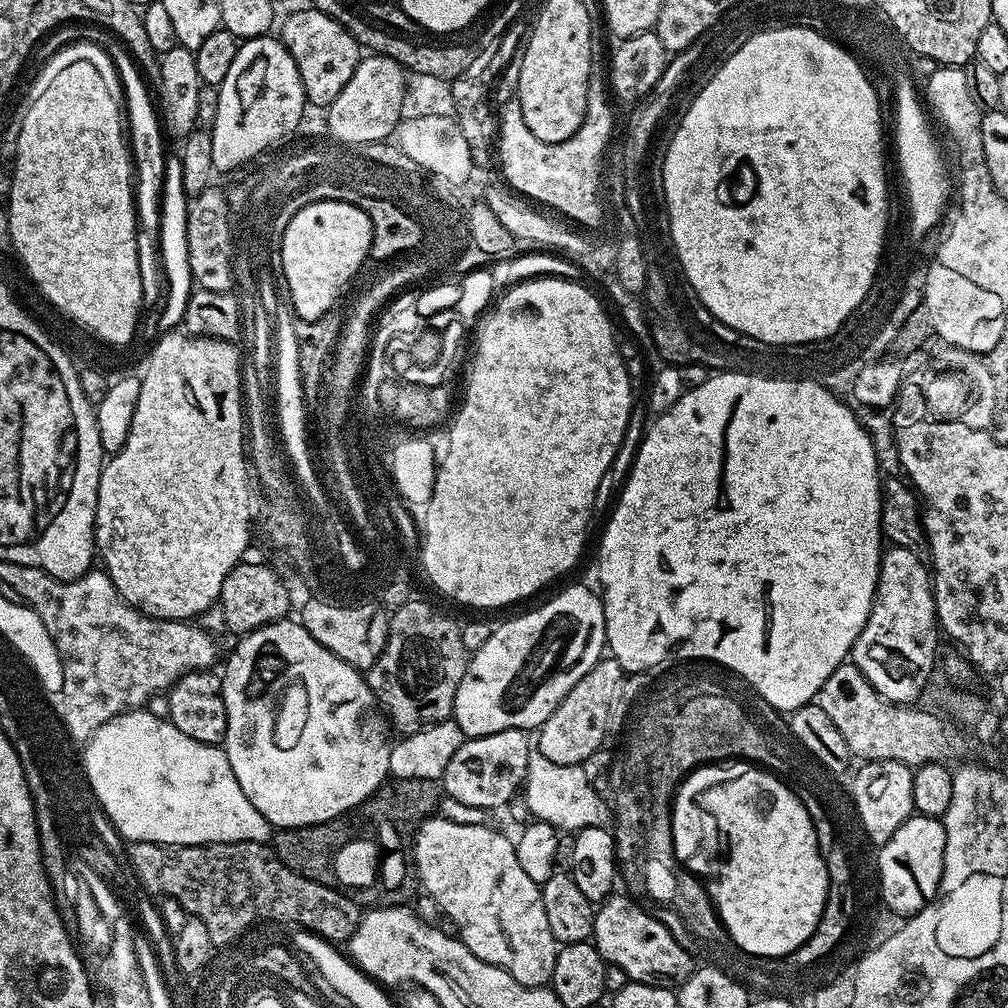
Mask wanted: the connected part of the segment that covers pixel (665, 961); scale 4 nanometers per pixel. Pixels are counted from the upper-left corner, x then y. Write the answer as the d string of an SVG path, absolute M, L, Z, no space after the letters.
M613 894L595 909L591 935L596 948L609 965L621 967L629 981L637 980L650 986L675 989L694 971L694 957L671 936L670 930L662 922L656 921L649 911L642 909L631 895L623 895Z

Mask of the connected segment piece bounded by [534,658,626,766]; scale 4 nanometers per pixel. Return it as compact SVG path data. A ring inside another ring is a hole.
M602 658L596 663L590 674L586 674L586 678L582 678L578 686L574 686L574 690L570 690L570 694L558 702L554 714L550 714L550 718L540 725L540 737L534 740L539 752L550 758L550 762L558 762L558 766L583 765L584 760L590 759L608 736L608 725L613 723L610 702L613 701L614 690L625 677L625 670L617 660Z

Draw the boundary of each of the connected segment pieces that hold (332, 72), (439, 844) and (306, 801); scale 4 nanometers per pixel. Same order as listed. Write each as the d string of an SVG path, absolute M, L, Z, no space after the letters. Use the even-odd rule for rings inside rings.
M313 6L291 12L279 28L279 39L284 41L286 50L290 50L290 58L294 58L294 66L298 66L307 103L321 104L321 106L332 104L334 98L342 94L342 86L350 82L354 70L360 64L362 59L360 44L339 22Z
M429 818L416 829L414 837L414 848L416 844L416 872L420 875L420 884L428 891L428 896L452 919L452 924L457 928L459 939L464 941L465 946L482 962L498 966L506 970L520 984L525 984L527 988L539 988L547 985L554 974L554 962L558 951L558 943L550 932L550 925L546 920L546 911L543 910L543 898L540 893L541 885L536 884L522 871L522 866L516 857L516 846L511 839L507 840L500 832L495 832L492 828L483 828L480 824L459 824L456 820L436 820Z
M292 618L276 620L272 624L262 626L253 632L243 633L240 640L232 648L228 661L224 664L220 689L222 698L226 702L226 734L224 735L223 750L230 758L230 770L234 770L234 778L238 778L238 786L242 786L242 794L250 798L250 802L268 819L269 824L277 829L282 828L307 828L309 824L321 824L327 820L343 817L344 812L359 809L368 797L376 793L376 789L389 779L390 754L392 744L388 740L389 725L386 717L376 702L376 695L367 679L362 675L361 669L342 662L322 642L314 642L310 634L304 629L303 624Z

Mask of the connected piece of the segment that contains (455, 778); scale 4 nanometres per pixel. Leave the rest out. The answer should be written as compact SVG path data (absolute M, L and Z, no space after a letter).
M507 728L498 734L465 739L464 744L454 750L454 758L450 758L444 771L443 795L468 808L505 807L521 791L526 778L530 751L528 736L527 731Z

